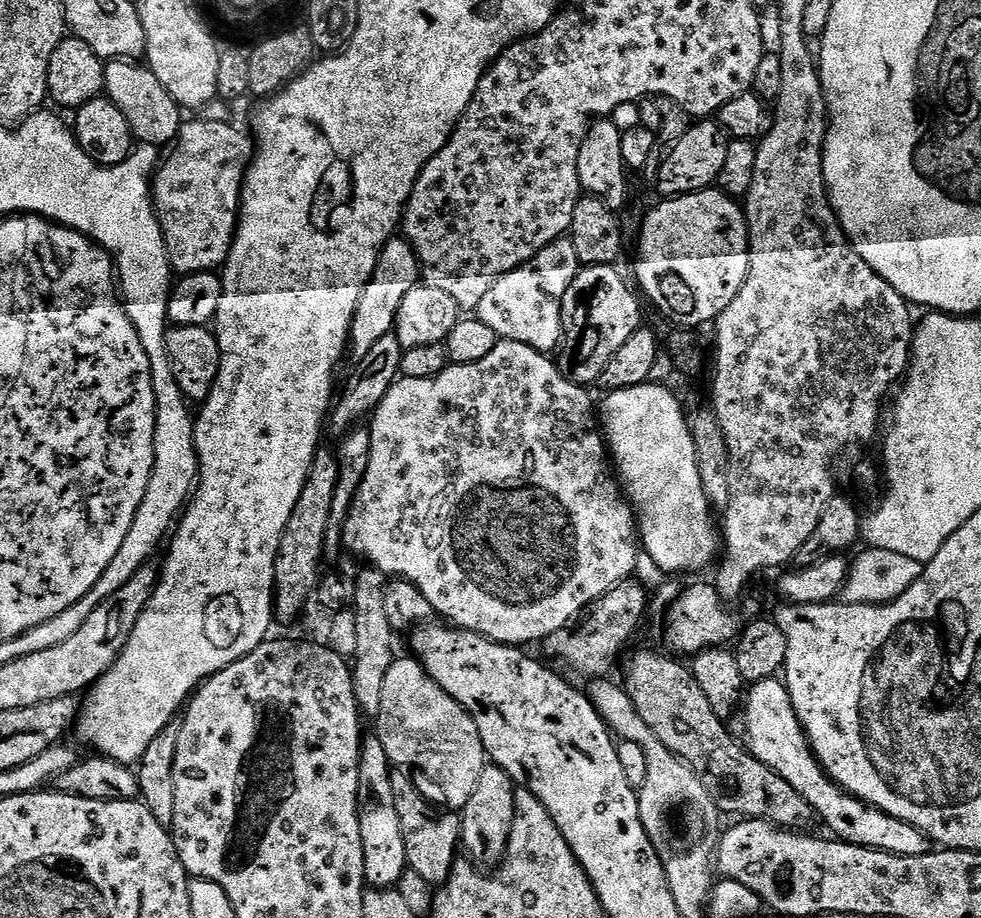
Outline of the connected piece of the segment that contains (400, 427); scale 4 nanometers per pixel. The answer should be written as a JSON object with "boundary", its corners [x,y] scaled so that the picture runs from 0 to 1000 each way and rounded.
{"boundary":[[[511,369],[504,377],[504,381],[499,381],[499,386],[495,386],[495,390],[491,390],[491,394],[479,394],[478,397],[458,397],[456,401],[452,401],[442,412],[408,412],[404,417],[398,420],[398,425],[393,429],[393,434],[389,434],[389,438],[383,443],[382,449],[377,454],[377,469],[379,480],[377,481],[377,508],[373,508],[373,516],[369,521],[369,529],[363,538],[363,546],[359,549],[357,560],[351,570],[351,592],[350,596],[355,597],[363,606],[372,606],[376,610],[378,618],[384,624],[390,625],[396,630],[406,632],[416,632],[422,638],[426,638],[426,643],[434,651],[434,656],[438,656],[441,668],[445,672],[452,673],[458,681],[466,684],[473,684],[477,688],[486,688],[495,695],[499,695],[509,702],[521,702],[523,704],[538,704],[534,702],[542,702],[554,699],[559,694],[565,692],[569,686],[578,684],[590,672],[591,668],[604,658],[607,654],[614,647],[618,647],[626,638],[630,638],[636,632],[641,631],[645,626],[644,623],[648,619],[648,597],[650,601],[650,572],[648,570],[648,559],[644,557],[643,549],[640,548],[633,528],[630,526],[629,520],[626,517],[625,507],[622,504],[622,493],[618,487],[617,476],[614,474],[613,463],[610,461],[610,449],[606,443],[603,446],[603,436],[599,432],[600,424],[579,414],[571,406],[570,400],[566,395],[563,397],[556,385],[544,381],[540,377],[536,377],[532,373],[524,373],[523,370]]]}

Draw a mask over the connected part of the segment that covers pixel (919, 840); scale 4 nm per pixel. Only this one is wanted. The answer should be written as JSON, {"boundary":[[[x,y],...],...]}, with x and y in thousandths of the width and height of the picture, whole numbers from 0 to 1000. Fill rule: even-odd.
{"boundary":[[[788,739],[766,746],[756,764],[758,776],[758,802],[760,814],[769,826],[773,826],[785,839],[789,839],[822,874],[833,890],[840,892],[847,910],[862,919],[874,919],[880,924],[890,924],[896,928],[906,928],[912,932],[939,932],[948,927],[948,916],[932,900],[895,882],[890,876],[876,871],[844,849],[824,808],[813,778],[807,771],[803,746],[798,740]]]}

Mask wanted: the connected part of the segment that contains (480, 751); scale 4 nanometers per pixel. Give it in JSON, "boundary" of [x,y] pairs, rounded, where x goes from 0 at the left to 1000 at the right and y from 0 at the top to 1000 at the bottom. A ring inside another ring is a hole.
{"boundary":[[[405,717],[393,732],[389,748],[388,776],[381,781],[382,801],[386,802],[389,813],[396,822],[396,830],[412,839],[425,837],[433,841],[449,857],[458,881],[471,882],[475,874],[479,874],[479,865],[483,865],[483,856],[487,856],[487,847],[491,847],[491,839],[495,831],[495,820],[491,813],[491,804],[487,800],[487,791],[481,780],[463,760],[453,757],[450,749],[434,734],[434,730],[423,717]]]}

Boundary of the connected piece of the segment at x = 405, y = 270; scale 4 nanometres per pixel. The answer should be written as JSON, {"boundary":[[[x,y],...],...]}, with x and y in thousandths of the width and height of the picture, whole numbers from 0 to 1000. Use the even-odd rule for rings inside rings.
{"boundary":[[[401,259],[387,273],[387,284],[383,288],[383,297],[379,306],[371,313],[369,325],[365,329],[363,345],[359,349],[359,364],[357,367],[357,383],[360,389],[371,388],[385,368],[397,365],[401,361],[406,333],[410,333],[410,325],[421,312],[429,308],[428,285],[424,282],[415,260]]]}

